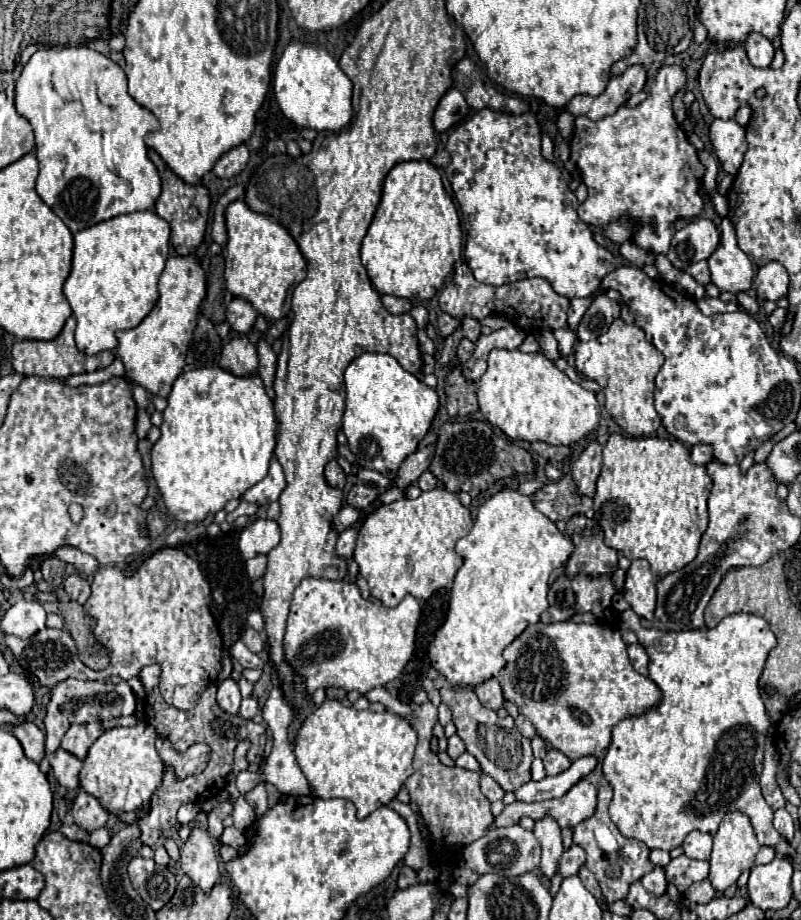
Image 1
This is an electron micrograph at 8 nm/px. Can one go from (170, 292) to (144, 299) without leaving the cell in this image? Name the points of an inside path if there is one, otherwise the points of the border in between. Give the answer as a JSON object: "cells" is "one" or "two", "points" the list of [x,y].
{"cells":"two","points":[[115,351],[118,346],[116,333],[121,330],[135,328],[155,307],[160,296],[158,291],[159,278],[170,256]]}

